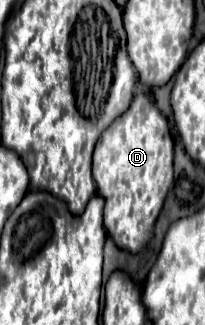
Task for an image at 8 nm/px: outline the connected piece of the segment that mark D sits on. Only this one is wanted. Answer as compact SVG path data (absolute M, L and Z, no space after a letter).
M136 94L130 108L118 116L98 138L92 176L97 193L104 196L104 226L118 248L138 252L152 236L166 192L174 185L174 141L168 120L146 94Z

